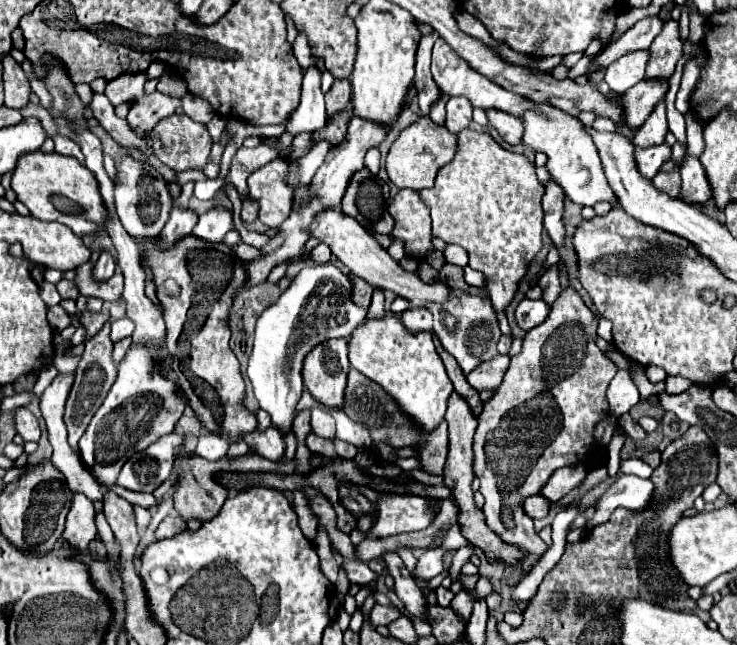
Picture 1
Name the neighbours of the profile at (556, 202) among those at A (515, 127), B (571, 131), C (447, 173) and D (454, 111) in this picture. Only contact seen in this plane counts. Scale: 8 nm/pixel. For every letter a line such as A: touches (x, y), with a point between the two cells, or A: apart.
A: apart
B: touches (559, 188)
C: touches (541, 206)
D: apart

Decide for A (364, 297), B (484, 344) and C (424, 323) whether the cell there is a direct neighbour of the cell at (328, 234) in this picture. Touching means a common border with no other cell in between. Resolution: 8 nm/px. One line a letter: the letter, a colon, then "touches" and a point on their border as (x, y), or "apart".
A: touches (363, 279)
B: touches (438, 302)
C: touches (418, 306)

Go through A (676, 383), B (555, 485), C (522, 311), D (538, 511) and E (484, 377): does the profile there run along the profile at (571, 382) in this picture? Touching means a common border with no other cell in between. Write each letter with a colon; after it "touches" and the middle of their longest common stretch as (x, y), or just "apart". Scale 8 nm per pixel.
A: apart
B: touches (555, 470)
C: touches (542, 321)
D: touches (523, 508)
E: touches (504, 375)

